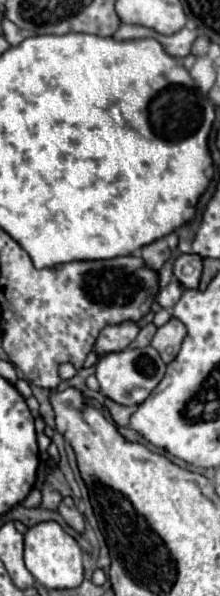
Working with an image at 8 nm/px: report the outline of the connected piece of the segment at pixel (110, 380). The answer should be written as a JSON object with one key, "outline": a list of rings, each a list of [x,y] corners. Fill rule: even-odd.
{"outline":[[[154,347],[126,349],[120,353],[110,353],[98,359],[96,363],[96,379],[100,383],[102,395],[120,405],[128,405],[128,407],[140,405],[152,393],[152,389],[162,381],[164,373],[166,373],[166,363],[160,359]]]}

